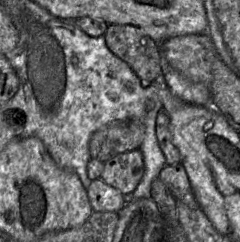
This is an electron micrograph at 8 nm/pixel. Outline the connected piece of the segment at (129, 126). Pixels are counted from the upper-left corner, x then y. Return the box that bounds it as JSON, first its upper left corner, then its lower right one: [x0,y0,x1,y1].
[90,119,144,163]

